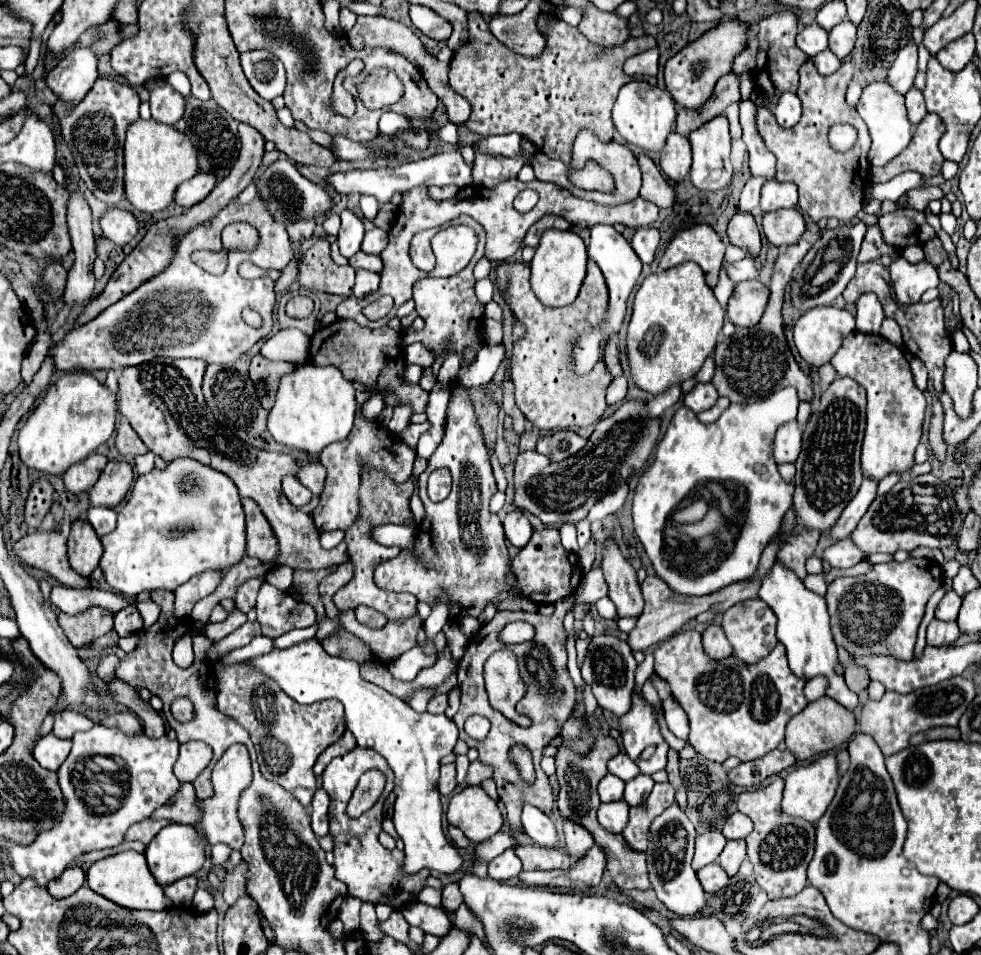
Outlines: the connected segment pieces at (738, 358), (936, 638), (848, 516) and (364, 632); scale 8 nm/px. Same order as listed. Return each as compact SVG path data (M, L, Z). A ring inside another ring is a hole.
M802 238L798 244L792 244L780 252L780 256L774 262L770 300L768 300L762 320L752 328L736 328L736 332L730 338L726 338L724 342L716 346L716 352L714 352L716 374L714 374L712 384L716 386L718 394L730 398L730 402L756 402L756 400L768 398L772 392L782 390L786 386L796 388L800 400L810 402L814 398L810 376L800 370L800 366L796 364L786 344L784 330L782 330L782 314L780 314L782 300L784 300L784 288L792 280L794 268L800 264L800 260L810 250L810 246L812 244Z
M932 620L928 624L928 644L930 646L944 646L944 644L954 644L960 636L958 624L956 622L942 622L942 620Z
M864 480L860 490L858 490L858 494L844 508L838 524L834 524L834 528L830 528L830 532L826 532L824 536L832 538L832 540L848 538L854 532L854 528L858 526L860 518L866 514L866 510L872 504L872 500L876 498L876 486L878 486L876 480Z
M340 612L336 620L325 618L317 622L316 626L318 626L318 630L316 630L316 636L314 636L314 638L316 638L318 642L326 640L328 636L332 636L334 631L342 628L342 630L346 630L348 634L356 636L358 640L362 640L362 642L368 646L368 650L374 654L374 658L376 658L378 662L388 664L388 662L396 660L398 656L402 656L406 650L410 650L410 648L416 646L416 634L418 634L418 630L420 630L420 626L422 626L422 620L420 620L420 616L418 616L418 612L416 612L414 616L410 616L410 620L388 620L384 628L368 628L368 626L364 626L364 624L360 624L360 622L356 620L354 612Z

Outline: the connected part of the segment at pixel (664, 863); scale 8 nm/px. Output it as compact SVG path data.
M678 804L662 812L658 820L654 820L650 826L650 844L646 850L650 882L652 888L656 890L658 900L678 916L694 916L706 906L704 890L696 878L696 872L690 866L694 854L694 838L696 838L694 826L686 818L684 810L678 808Z

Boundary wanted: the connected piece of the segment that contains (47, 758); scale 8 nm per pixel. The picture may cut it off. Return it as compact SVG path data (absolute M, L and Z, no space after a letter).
M48 734L44 736L36 748L34 748L34 758L38 760L38 764L42 768L48 768L48 770L58 770L60 764L68 758L70 754L70 746L72 742L70 740L62 740L54 734Z

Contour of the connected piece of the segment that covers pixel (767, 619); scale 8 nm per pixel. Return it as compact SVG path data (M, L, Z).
M760 598L746 600L746 602L736 604L730 610L726 610L724 616L722 616L722 628L724 628L726 636L728 636L728 642L734 648L734 656L744 660L746 664L754 664L760 658L768 656L770 650L778 644L778 638L776 638L776 616L768 608L768 604L762 602Z

